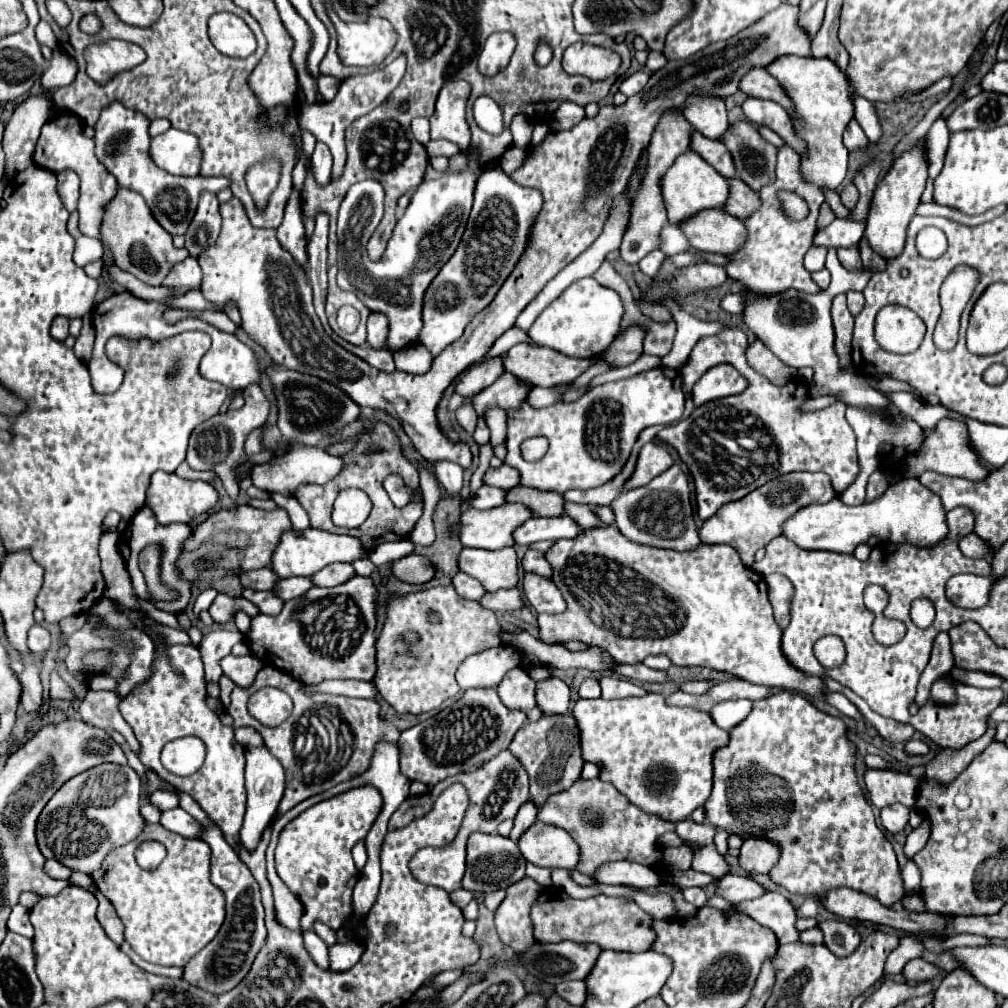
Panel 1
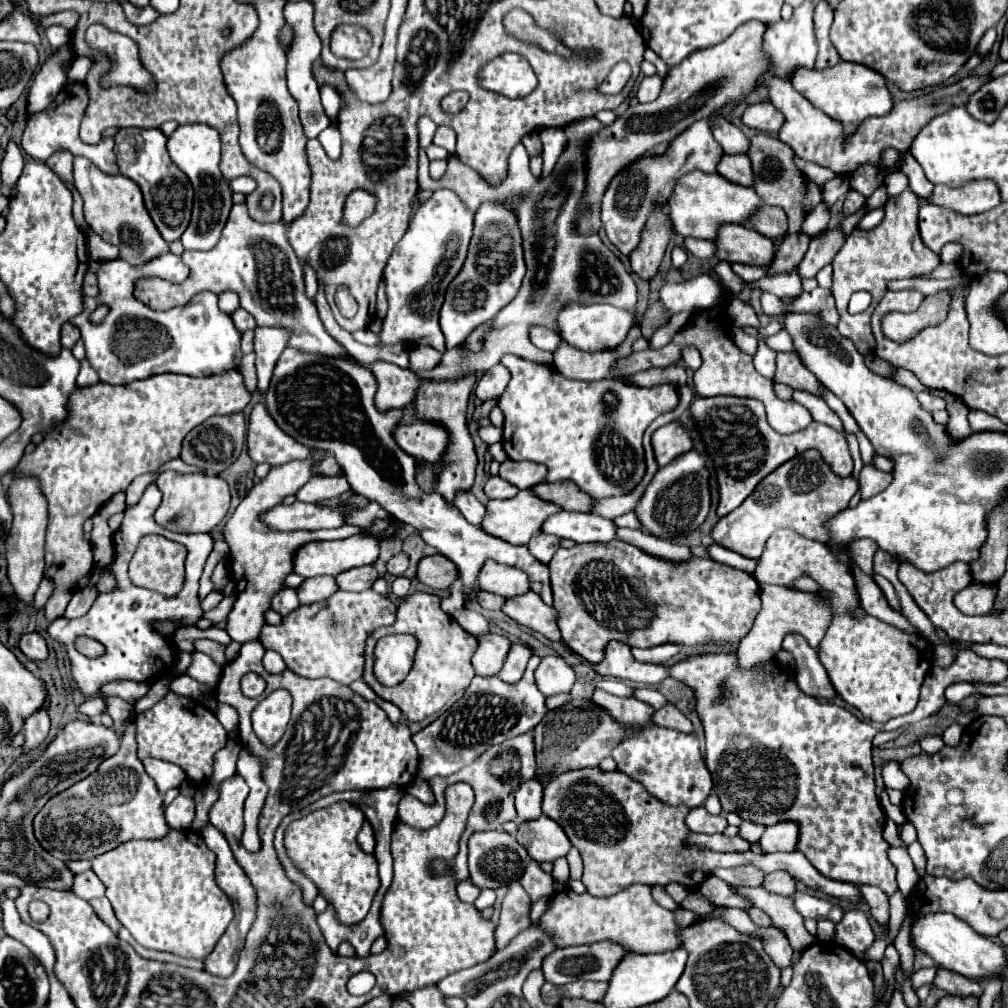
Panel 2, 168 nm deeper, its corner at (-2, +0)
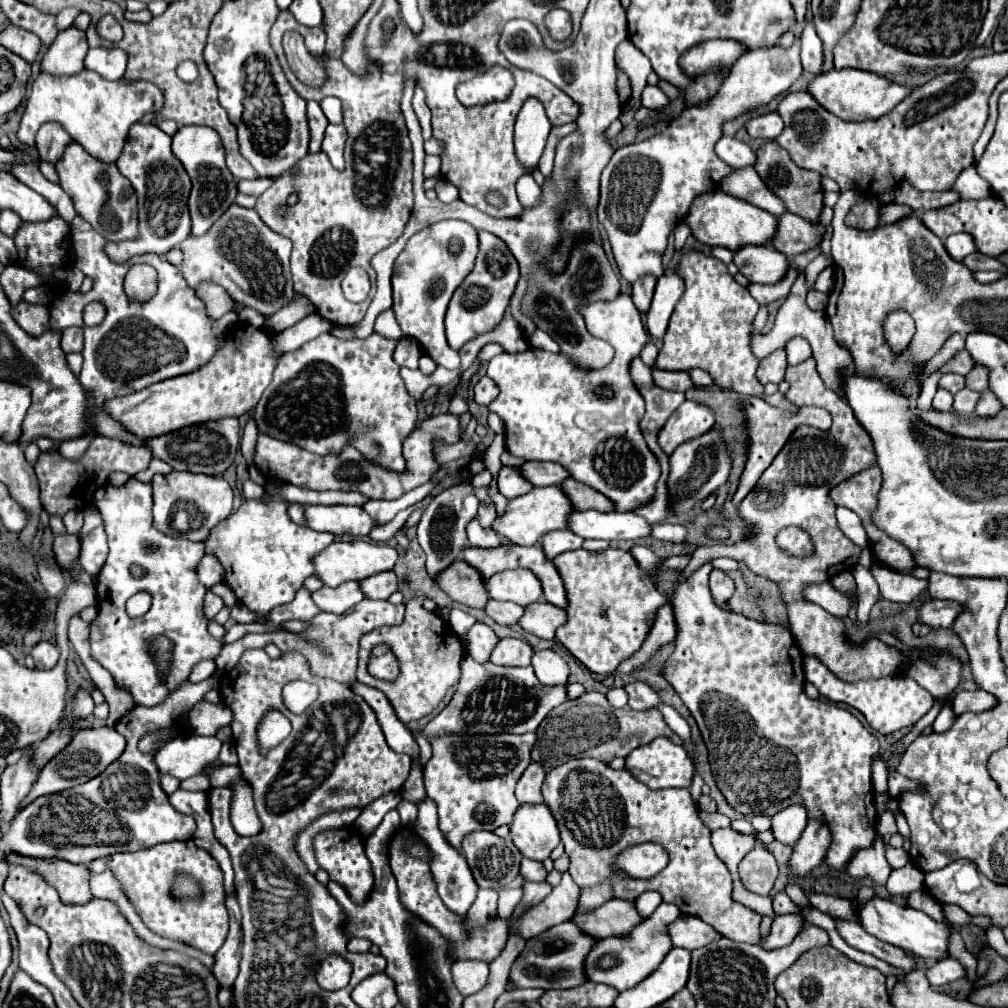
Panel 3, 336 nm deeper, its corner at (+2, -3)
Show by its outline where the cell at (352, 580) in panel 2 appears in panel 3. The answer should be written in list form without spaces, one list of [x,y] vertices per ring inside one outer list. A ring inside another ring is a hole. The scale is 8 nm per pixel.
[[[385,571],[359,581],[359,587],[369,599],[387,599],[393,591],[397,591],[397,583],[397,575],[393,571]]]

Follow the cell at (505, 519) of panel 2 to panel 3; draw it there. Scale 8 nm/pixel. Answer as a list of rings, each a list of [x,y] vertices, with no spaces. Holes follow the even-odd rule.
[[[533,487],[529,493],[515,497],[507,503],[507,509],[501,517],[493,521],[493,531],[497,535],[507,537],[515,545],[535,545],[545,533],[553,529],[565,529],[567,527],[567,517],[573,511],[569,505],[569,499],[565,493],[561,493],[561,487]]]

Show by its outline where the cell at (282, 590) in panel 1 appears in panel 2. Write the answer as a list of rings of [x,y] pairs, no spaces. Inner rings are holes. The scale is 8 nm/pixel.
[[[321,576],[321,578],[307,578],[303,586],[297,590],[301,604],[313,604],[313,602],[325,602],[331,594],[339,590],[333,576]]]

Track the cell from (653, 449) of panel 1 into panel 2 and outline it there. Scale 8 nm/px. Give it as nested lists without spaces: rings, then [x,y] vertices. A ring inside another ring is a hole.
[[[671,422],[669,426],[661,426],[653,434],[651,442],[659,466],[665,466],[679,454],[693,448],[693,430],[681,422]]]

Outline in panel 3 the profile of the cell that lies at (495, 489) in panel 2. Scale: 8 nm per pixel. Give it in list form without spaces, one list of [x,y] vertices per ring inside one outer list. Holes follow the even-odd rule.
[[[503,467],[499,471],[499,477],[497,477],[497,489],[503,497],[507,499],[513,499],[513,497],[519,497],[523,493],[527,493],[529,489],[533,489],[533,485],[529,485],[529,481],[525,481],[515,467]]]

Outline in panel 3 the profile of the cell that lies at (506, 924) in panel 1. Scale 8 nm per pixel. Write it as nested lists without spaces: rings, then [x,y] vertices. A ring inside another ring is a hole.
[[[523,859],[521,863],[521,875],[525,881],[545,881],[547,871],[543,869],[543,865],[539,861],[531,861],[531,859]]]

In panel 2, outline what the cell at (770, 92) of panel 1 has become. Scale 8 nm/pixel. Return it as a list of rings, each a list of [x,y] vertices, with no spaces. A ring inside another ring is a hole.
[[[767,74],[763,78],[763,84],[769,86],[769,96],[771,96],[773,106],[777,110],[781,110],[785,116],[785,124],[779,130],[779,140],[785,142],[787,146],[791,146],[799,158],[803,158],[807,162],[815,162],[823,168],[829,168],[837,176],[849,176],[849,174],[853,174],[853,170],[857,170],[857,166],[863,166],[865,162],[873,162],[875,166],[879,166],[881,154],[887,148],[907,152],[913,138],[919,134],[919,130],[923,126],[927,126],[935,116],[945,114],[953,106],[965,106],[969,96],[973,96],[983,86],[983,82],[989,82],[989,80],[991,80],[989,74],[983,74],[983,76],[971,74],[951,86],[941,86],[941,88],[917,92],[915,96],[897,102],[889,114],[863,120],[853,134],[847,134],[845,126],[839,120],[833,120],[827,114],[823,114],[821,110],[813,108],[807,102],[807,98],[801,96],[791,86],[789,80],[781,80],[781,78]]]

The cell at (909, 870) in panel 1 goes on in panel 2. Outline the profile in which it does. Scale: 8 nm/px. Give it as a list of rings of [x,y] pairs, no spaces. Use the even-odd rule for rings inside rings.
[[[913,842],[913,844],[909,844],[907,848],[909,848],[909,856],[911,856],[913,864],[915,864],[917,874],[923,876],[923,874],[925,874],[925,854],[923,854],[923,850],[921,850],[921,844],[919,844],[919,842]]]

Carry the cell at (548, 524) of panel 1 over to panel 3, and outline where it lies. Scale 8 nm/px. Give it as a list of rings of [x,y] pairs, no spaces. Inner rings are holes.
[[[575,511],[569,515],[567,529],[583,539],[607,539],[625,541],[649,535],[649,523],[635,513],[597,513]]]

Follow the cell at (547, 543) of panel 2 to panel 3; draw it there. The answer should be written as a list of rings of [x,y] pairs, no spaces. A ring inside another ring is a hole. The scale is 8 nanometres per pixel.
[[[563,529],[563,531],[549,531],[541,539],[541,549],[543,549],[547,559],[555,559],[563,551],[571,551],[571,549],[581,547],[581,543],[583,543],[583,539],[573,535],[573,533],[569,533],[567,529]]]

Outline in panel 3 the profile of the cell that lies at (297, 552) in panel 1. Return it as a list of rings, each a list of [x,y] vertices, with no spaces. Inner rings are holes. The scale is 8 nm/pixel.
[[[337,541],[313,557],[313,567],[315,567],[315,577],[319,577],[323,585],[337,587],[343,581],[361,581],[369,575],[389,571],[393,569],[397,557],[399,557],[397,549],[389,545],[373,545],[365,541]]]

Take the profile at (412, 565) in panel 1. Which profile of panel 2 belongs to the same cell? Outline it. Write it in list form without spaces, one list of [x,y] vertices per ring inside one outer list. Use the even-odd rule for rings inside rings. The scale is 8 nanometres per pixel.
[[[435,554],[435,556],[427,556],[421,560],[417,578],[429,588],[449,590],[451,584],[459,578],[459,574],[457,574],[457,566],[453,566],[449,558],[445,558],[443,554]]]

